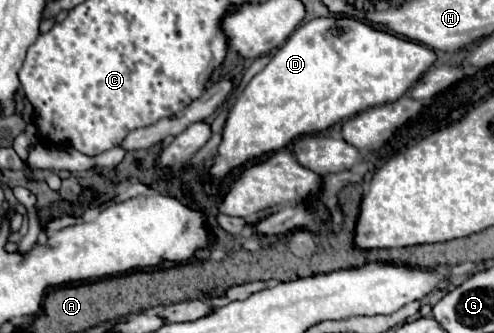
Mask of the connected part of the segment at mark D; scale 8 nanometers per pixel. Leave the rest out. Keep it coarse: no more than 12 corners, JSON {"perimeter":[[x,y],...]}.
{"perimeter":[[301,24],[231,108],[211,184],[395,102],[431,48]]}

